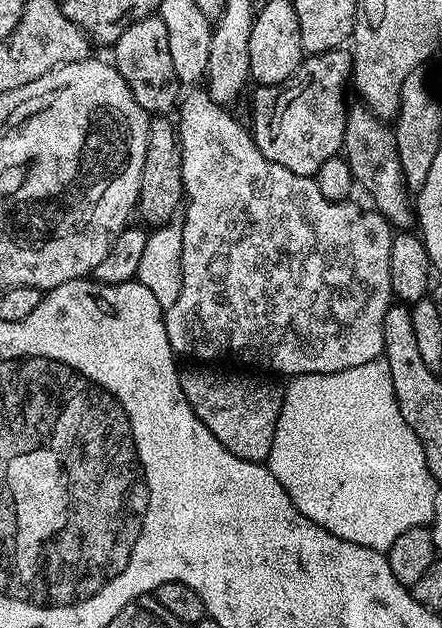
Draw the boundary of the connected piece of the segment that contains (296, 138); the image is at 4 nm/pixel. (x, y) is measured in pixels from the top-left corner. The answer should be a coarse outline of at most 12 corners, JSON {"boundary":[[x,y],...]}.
{"boundary":[[308,54],[252,98],[267,159],[314,176],[344,149],[352,55]]}

